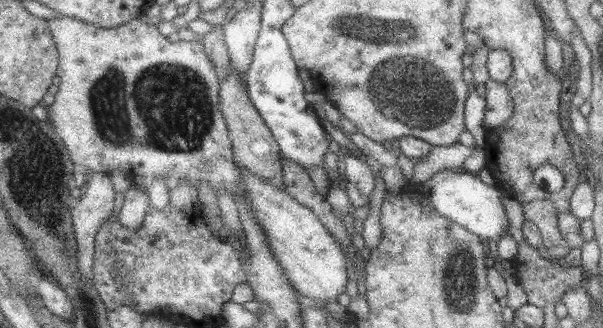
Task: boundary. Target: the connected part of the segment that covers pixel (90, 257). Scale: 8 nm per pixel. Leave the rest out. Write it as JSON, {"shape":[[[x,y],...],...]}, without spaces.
{"shape":[[[95,172],[91,179],[84,185],[84,195],[76,202],[72,215],[73,224],[76,230],[76,237],[79,242],[80,271],[88,278],[88,282],[94,282],[94,266],[96,261],[96,236],[104,227],[108,218],[114,214],[115,188],[111,182],[111,175],[108,172]]]}

